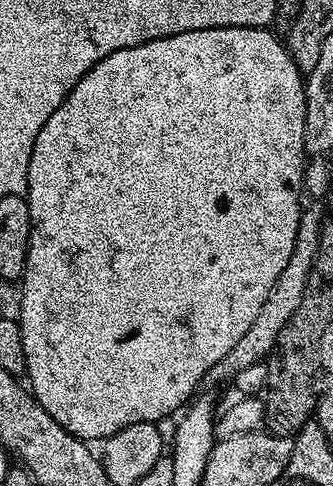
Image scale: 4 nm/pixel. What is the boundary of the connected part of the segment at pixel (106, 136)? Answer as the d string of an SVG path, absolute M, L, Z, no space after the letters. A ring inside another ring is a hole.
M223 26L217 30L182 32L174 36L150 40L146 44L138 44L134 48L122 48L118 52L110 52L110 56L98 60L98 64L94 64L94 68L90 68L86 72L86 76L82 76L82 80L78 80L78 84L74 84L74 88L64 97L64 103L56 109L54 116L50 116L50 120L46 120L46 124L42 124L42 132L38 132L38 140L34 140L34 152L30 156L26 197L30 208L32 231L30 232L26 268L22 279L22 293L18 298L18 321L22 332L22 348L26 351L26 368L28 369L26 382L29 382L27 385L30 387L30 393L46 413L54 416L54 420L58 420L58 424L62 424L62 428L66 428L68 434L85 440L93 440L92 438L103 440L122 432L122 428L130 428L130 424L139 422L159 424L164 418L172 418L197 393L197 391L195 392L196 385L207 379L210 368L214 368L214 364L218 364L218 360L222 360L222 356L226 356L226 352L230 352L230 348L234 348L234 344L238 344L238 340L242 340L242 335L248 331L250 324L254 324L254 319L258 317L258 311L266 301L268 286L273 286L276 274L286 268L286 263L290 261L290 252L294 252L294 240L298 236L298 224L302 209L300 189L304 186L304 161L306 161L304 152L305 81L305 75L300 73L292 57L288 55L287 45L271 29L263 26Z

